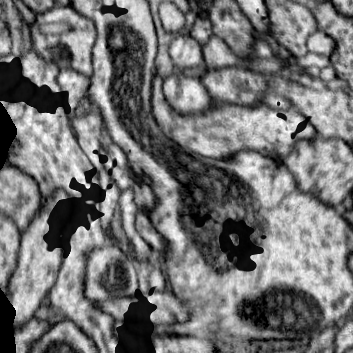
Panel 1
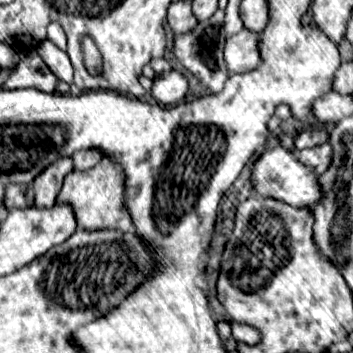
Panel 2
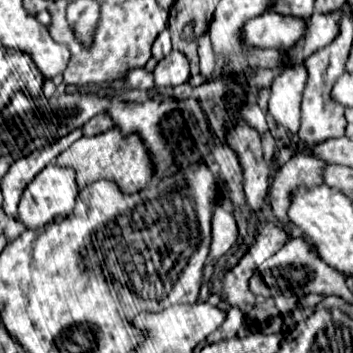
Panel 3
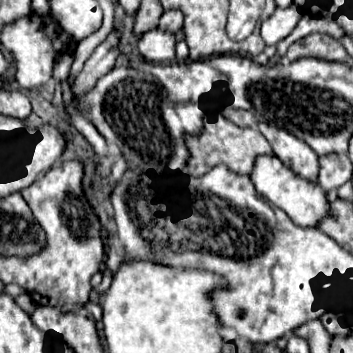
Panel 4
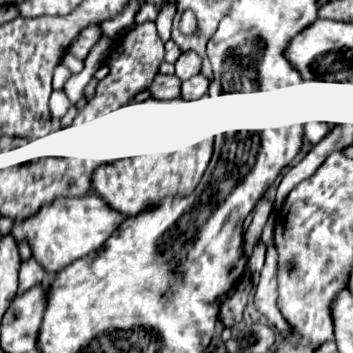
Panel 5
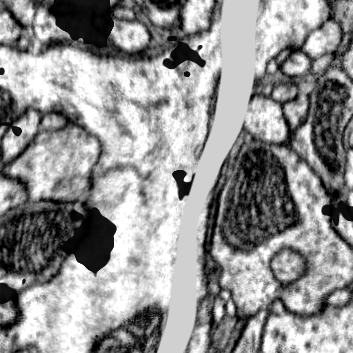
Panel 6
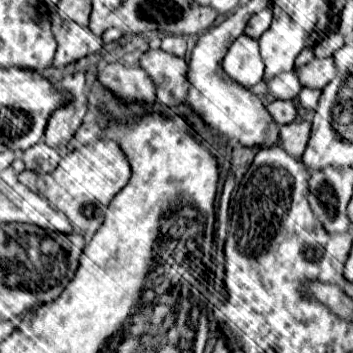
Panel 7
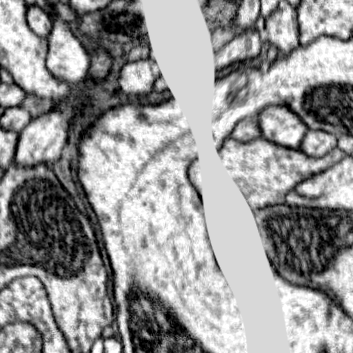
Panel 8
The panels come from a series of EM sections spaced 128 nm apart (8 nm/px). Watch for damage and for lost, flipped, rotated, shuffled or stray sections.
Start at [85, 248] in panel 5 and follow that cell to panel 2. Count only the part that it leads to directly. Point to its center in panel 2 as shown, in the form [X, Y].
[25, 236]

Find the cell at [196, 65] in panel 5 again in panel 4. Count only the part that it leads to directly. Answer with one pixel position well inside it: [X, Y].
[158, 46]

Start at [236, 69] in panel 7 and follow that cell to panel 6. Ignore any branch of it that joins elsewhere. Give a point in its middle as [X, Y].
[196, 13]

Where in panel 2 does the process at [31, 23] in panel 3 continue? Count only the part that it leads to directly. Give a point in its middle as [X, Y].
[59, 61]

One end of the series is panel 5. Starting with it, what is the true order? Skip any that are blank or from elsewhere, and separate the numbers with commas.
5, 1, 3, 4, 2, 6, 8, 7

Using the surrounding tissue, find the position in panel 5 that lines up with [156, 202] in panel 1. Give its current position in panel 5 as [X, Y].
[222, 258]

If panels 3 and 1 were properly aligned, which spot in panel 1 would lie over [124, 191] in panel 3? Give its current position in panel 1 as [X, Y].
[250, 171]

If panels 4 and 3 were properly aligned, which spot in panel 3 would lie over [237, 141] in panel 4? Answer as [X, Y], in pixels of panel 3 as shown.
[81, 161]

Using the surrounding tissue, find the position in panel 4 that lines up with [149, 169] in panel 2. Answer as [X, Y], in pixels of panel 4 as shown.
[181, 127]

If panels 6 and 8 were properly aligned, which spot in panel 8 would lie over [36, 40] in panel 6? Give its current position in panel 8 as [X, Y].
[263, 45]

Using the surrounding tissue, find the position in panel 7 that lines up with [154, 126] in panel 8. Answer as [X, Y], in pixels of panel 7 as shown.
[157, 118]

